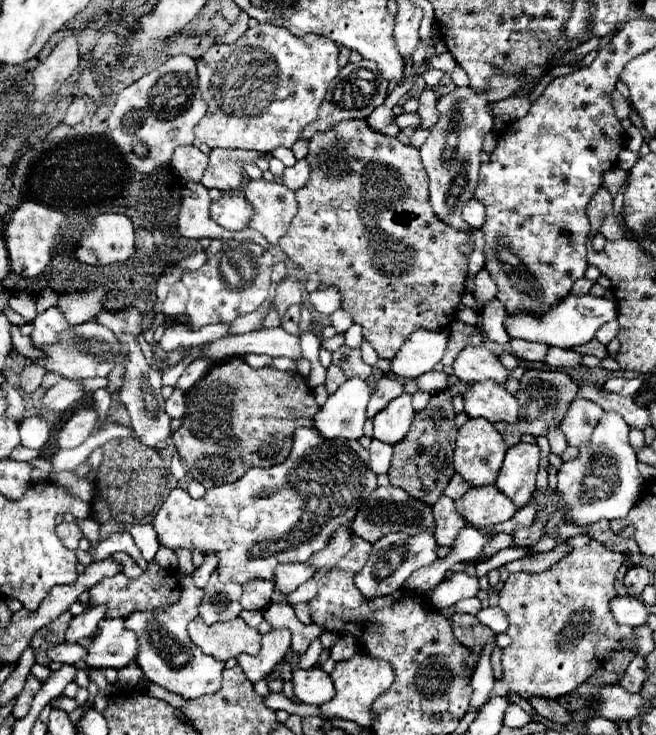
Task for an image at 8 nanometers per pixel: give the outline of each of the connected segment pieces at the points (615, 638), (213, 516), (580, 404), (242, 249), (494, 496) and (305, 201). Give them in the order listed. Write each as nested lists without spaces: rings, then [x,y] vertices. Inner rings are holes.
[[[592,540],[588,546],[572,550],[566,558],[562,558],[558,564],[554,564],[550,570],[542,574],[514,572],[508,576],[504,588],[500,590],[498,606],[504,610],[510,622],[508,636],[512,638],[512,644],[502,650],[504,678],[496,680],[492,696],[506,696],[508,690],[516,690],[522,698],[526,696],[560,698],[576,690],[582,682],[586,682],[594,674],[594,670],[602,666],[610,652],[618,648],[618,642],[622,642],[630,650],[636,648],[632,628],[616,624],[608,608],[610,598],[616,596],[614,576],[622,562],[624,556],[620,552],[614,552],[602,542]]]
[[[296,428],[290,454],[282,464],[272,468],[250,468],[244,478],[206,490],[206,496],[200,500],[194,500],[186,490],[176,488],[152,518],[152,526],[160,546],[172,550],[194,546],[202,554],[218,552],[222,582],[236,580],[244,584],[250,578],[272,580],[276,564],[306,562],[314,552],[324,548],[340,524],[352,522],[360,502],[368,498],[376,486],[376,474],[368,468],[368,450],[362,448],[358,440],[324,440],[314,428]]]
[[[578,396],[570,410],[566,412],[564,420],[560,422],[560,430],[566,434],[568,446],[582,448],[588,444],[588,436],[592,436],[592,430],[596,428],[600,420],[600,412],[604,412],[598,404],[592,404],[590,400]]]
[[[228,240],[222,250],[206,260],[206,264],[198,270],[184,270],[182,272],[182,282],[190,290],[190,300],[188,300],[188,322],[194,330],[200,330],[206,324],[216,324],[216,322],[234,322],[238,316],[244,316],[248,312],[256,312],[262,306],[268,306],[268,312],[271,302],[268,300],[270,294],[270,274],[272,274],[272,256],[268,250],[262,246],[250,242],[250,240]]]
[[[496,486],[470,488],[460,500],[454,502],[460,516],[476,526],[494,526],[514,516],[516,506]]]
[[[344,120],[338,126],[334,126],[328,132],[318,132],[310,138],[310,152],[308,152],[308,162],[312,164],[312,174],[310,180],[304,188],[296,190],[296,200],[298,200],[298,214],[294,216],[286,236],[278,242],[278,246],[288,254],[288,258],[298,264],[306,274],[310,272],[318,272],[322,286],[338,286],[342,290],[342,308],[348,310],[354,318],[356,324],[360,324],[364,330],[364,338],[374,346],[374,350],[378,352],[380,358],[388,358],[392,360],[392,356],[396,356],[396,352],[402,348],[404,340],[408,340],[408,336],[412,332],[416,332],[416,328],[426,328],[426,330],[440,330],[440,328],[448,328],[454,318],[456,318],[456,310],[458,304],[462,300],[464,294],[464,284],[466,284],[466,276],[468,276],[468,260],[470,256],[464,256],[464,252],[460,252],[460,244],[468,244],[468,232],[452,228],[450,224],[444,224],[444,220],[440,220],[430,206],[428,200],[428,174],[420,162],[420,154],[418,148],[406,146],[402,144],[396,136],[384,136],[378,134],[374,130],[370,130],[366,126],[366,120]]]

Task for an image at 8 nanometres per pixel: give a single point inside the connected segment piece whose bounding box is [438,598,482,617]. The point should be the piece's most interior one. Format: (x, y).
(471, 606)

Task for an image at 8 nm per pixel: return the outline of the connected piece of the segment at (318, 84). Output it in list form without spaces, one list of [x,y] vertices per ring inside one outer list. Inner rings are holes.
[[[258,24],[256,28],[248,28],[244,36],[240,36],[234,44],[212,44],[210,50],[196,60],[198,64],[198,88],[202,92],[202,98],[208,106],[208,112],[206,116],[198,122],[196,126],[196,138],[208,146],[222,146],[222,148],[246,148],[246,150],[258,150],[258,152],[272,152],[274,148],[282,146],[282,148],[292,148],[292,144],[302,136],[302,130],[304,126],[308,126],[310,122],[314,122],[318,118],[318,112],[320,112],[320,106],[326,98],[326,92],[328,92],[328,84],[338,76],[340,72],[340,66],[338,66],[338,54],[340,54],[340,48],[324,38],[324,36],[316,36],[316,34],[308,34],[308,36],[292,36],[286,28],[278,28],[278,26],[272,26],[272,24]]]

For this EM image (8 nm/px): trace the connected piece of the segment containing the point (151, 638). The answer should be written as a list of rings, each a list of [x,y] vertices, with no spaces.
[[[186,574],[182,576],[182,598],[178,604],[170,606],[168,610],[152,610],[152,612],[134,612],[126,618],[126,628],[134,630],[138,636],[140,652],[138,652],[138,666],[142,668],[144,676],[164,686],[168,692],[174,692],[186,700],[194,700],[204,694],[214,694],[220,690],[224,662],[214,660],[212,656],[204,654],[196,644],[192,644],[188,636],[188,624],[198,616],[198,604],[202,602],[204,590],[194,584],[192,578]]]

